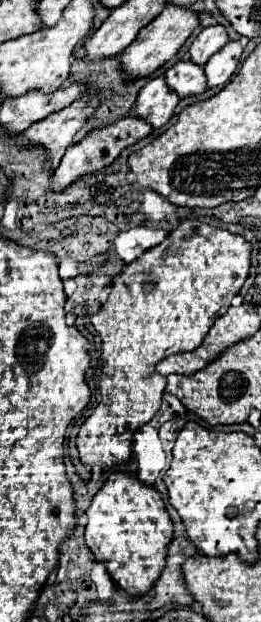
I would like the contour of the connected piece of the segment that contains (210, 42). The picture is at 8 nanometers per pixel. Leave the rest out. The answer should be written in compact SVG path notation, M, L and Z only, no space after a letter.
M213 25L213 27L203 29L189 45L189 61L203 67L213 53L217 53L221 47L227 45L227 41L229 41L229 37L227 37L225 27Z

